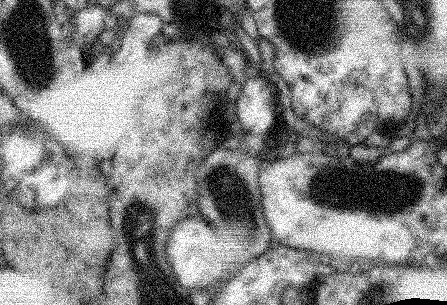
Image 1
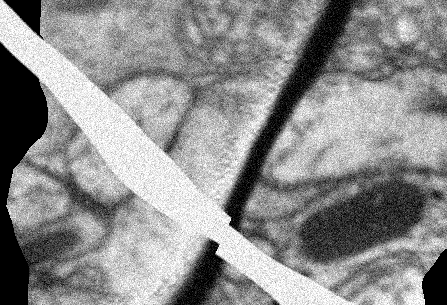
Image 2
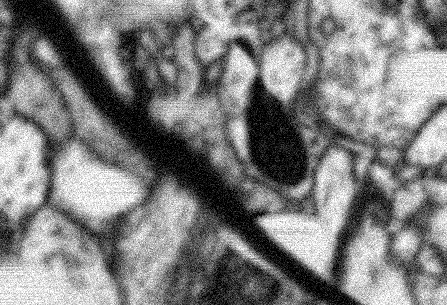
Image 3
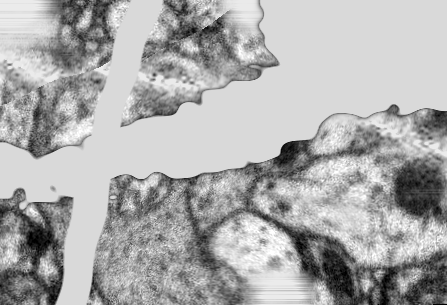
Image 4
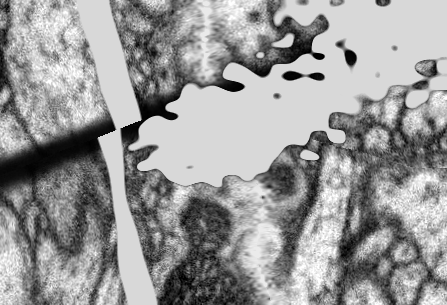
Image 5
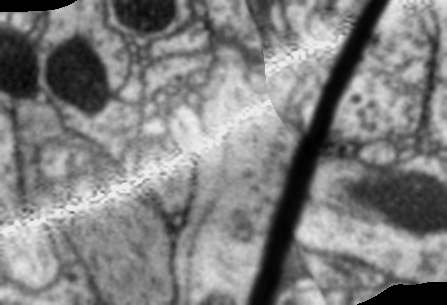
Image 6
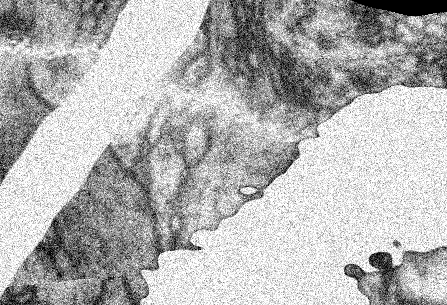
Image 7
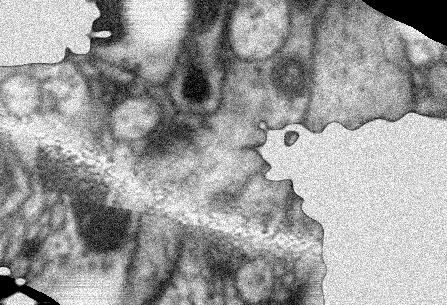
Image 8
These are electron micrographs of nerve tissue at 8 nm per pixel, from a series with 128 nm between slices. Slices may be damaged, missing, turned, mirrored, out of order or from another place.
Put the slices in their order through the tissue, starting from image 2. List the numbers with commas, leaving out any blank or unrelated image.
2, 4, 8, 1, 6, 7, 5, 3

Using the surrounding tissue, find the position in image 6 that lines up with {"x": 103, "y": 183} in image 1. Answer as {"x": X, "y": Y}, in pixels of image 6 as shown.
{"x": 172, "y": 233}

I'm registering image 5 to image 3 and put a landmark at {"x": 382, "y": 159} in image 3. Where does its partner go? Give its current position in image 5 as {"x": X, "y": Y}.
{"x": 378, "y": 135}

